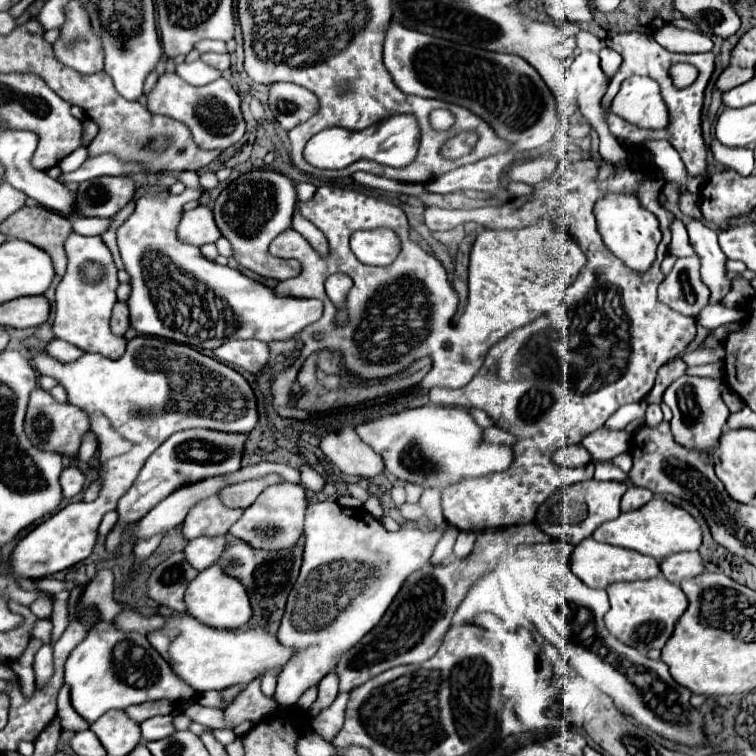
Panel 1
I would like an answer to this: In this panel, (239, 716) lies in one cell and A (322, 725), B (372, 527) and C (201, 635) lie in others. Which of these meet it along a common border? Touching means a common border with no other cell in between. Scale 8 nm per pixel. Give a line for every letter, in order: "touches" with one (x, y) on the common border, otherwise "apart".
A: apart
B: touches (276, 702)
C: touches (253, 679)

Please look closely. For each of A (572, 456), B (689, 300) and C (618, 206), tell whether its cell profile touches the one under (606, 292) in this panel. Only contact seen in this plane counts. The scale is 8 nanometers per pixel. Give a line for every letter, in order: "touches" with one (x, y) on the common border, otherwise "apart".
A: touches (567, 466)
B: touches (668, 305)
C: touches (608, 247)

